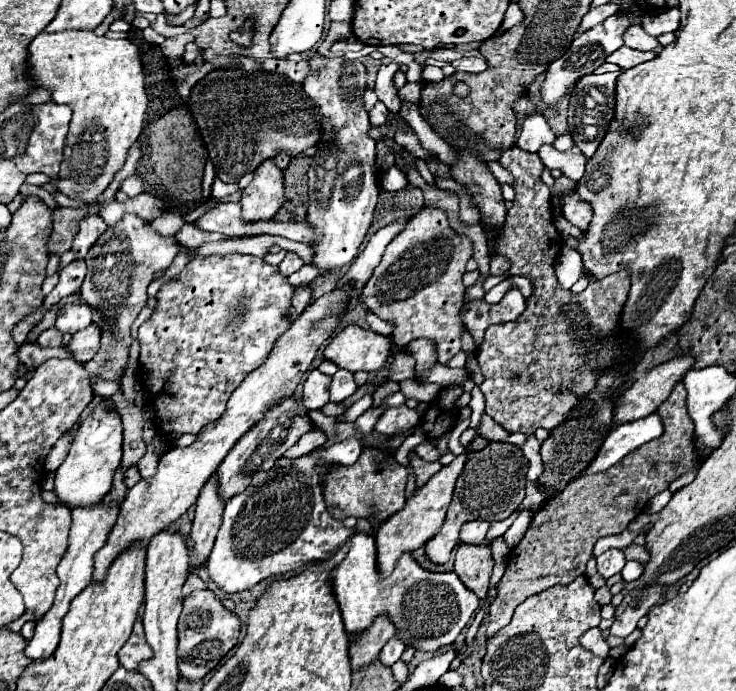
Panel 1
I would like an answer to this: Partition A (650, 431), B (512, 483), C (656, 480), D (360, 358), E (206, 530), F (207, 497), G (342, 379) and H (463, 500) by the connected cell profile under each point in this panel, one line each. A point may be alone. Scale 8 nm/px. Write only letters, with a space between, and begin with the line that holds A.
A
B H
C
D
E F
G

